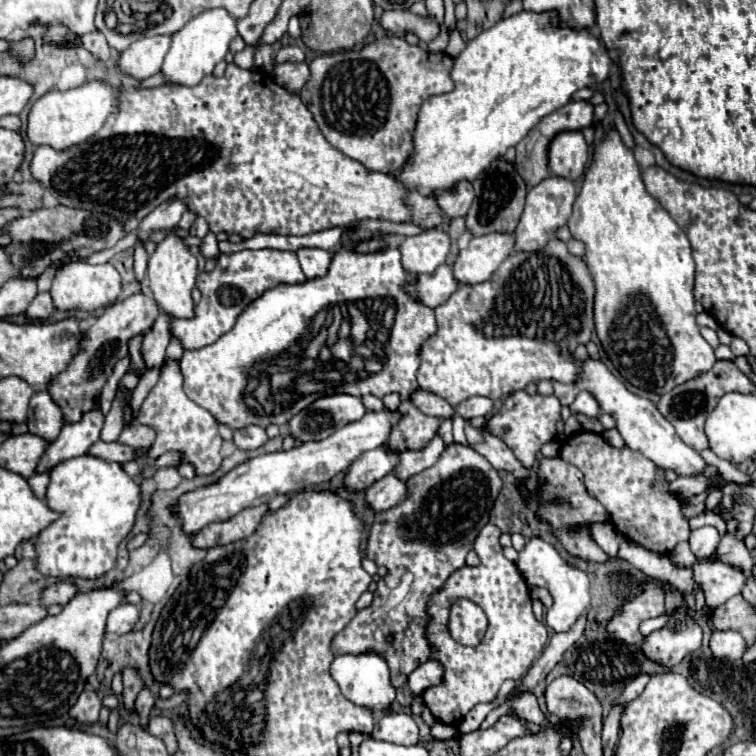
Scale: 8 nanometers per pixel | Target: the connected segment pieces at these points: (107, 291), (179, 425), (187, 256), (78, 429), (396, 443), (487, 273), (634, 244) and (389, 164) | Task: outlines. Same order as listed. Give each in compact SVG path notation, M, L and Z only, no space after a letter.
M70 262L64 264L52 282L50 288L54 306L60 310L96 310L100 306L106 306L114 302L120 296L120 274L112 264L86 264L86 262Z
M164 360L160 366L160 378L146 396L140 414L140 424L148 424L156 428L156 442L148 448L148 458L156 460L166 452L180 452L184 464L192 464L196 476L210 476L222 466L220 446L222 438L218 434L216 418L196 402L192 402L182 388L182 372L178 360Z
M174 230L166 232L166 238L156 244L156 250L148 258L148 288L158 302L158 306L172 314L174 318L192 318L194 316L194 302L192 302L192 288L196 284L198 262L196 256L188 250L182 236Z
M92 408L90 412L82 414L78 422L64 424L60 436L48 446L48 452L44 454L44 460L40 460L38 472L48 470L64 460L82 456L88 452L88 448L100 440L100 430L104 426L104 414L100 408Z
M410 400L402 402L398 410L404 412L404 420L400 420L400 424L392 430L392 436L386 444L392 444L392 448L400 448L400 452L406 448L422 448L436 436L440 424L444 422L444 418L422 414Z
M490 232L470 240L468 248L460 250L452 270L460 284L478 284L488 280L494 270L514 252L516 236L506 232Z
M610 130L596 146L592 162L584 174L582 188L568 220L572 236L586 246L584 262L596 284L594 324L596 334L620 374L634 386L664 394L704 372L714 362L714 348L700 336L694 310L694 260L690 242L674 218L652 198L642 182L634 152L622 142L618 130Z
M380 38L360 50L340 50L320 54L310 62L310 82L302 88L300 98L312 112L324 138L344 152L348 158L364 164L370 170L392 172L402 168L414 154L414 128L420 106L434 94L444 94L454 88L450 78L454 58L446 52L432 52L428 48L410 46L404 38Z

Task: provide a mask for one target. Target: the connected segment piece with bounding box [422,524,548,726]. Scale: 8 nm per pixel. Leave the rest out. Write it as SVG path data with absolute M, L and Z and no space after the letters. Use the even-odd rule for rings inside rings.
M486 524L476 538L474 550L480 556L480 566L456 570L444 584L440 592L432 596L428 612L432 616L428 626L428 638L432 642L432 658L440 660L446 668L444 684L428 688L422 694L432 716L448 726L458 726L464 716L480 702L492 702L504 680L520 680L526 676L532 662L540 656L546 644L546 628L542 622L536 622L532 614L532 600L526 580L520 576L520 570L514 562L504 556L504 550L498 542L500 530L494 524ZM456 598L468 598L476 602L488 616L488 632L484 634L478 646L456 644L446 628L448 608Z

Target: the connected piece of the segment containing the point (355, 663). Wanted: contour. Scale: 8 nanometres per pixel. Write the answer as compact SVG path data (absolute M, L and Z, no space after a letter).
M376 652L340 654L332 660L330 674L338 682L344 696L348 696L348 700L352 700L354 704L360 704L360 706L366 706L366 708L372 708L372 710L386 710L396 696L396 690L390 684L386 660Z

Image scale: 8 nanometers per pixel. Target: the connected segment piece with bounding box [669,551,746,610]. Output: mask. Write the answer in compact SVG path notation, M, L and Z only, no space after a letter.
M673 551L670 555L670 562L680 568L692 568L696 582L702 584L704 590L705 605L712 610L716 606L724 604L732 596L740 594L746 584L746 574L732 570L724 562L696 562L696 556L679 556L679 551Z

